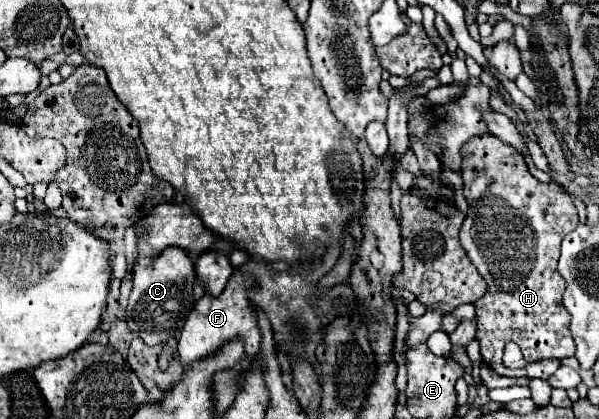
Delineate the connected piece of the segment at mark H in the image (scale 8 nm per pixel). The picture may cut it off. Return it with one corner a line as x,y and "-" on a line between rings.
479,135
471,137
461,151
461,177
463,177
463,195
469,203
467,217
463,221
459,239
461,245
471,259
471,263
479,269
483,279
487,281
487,293
477,299
475,305
475,321
483,361
503,377
525,377
525,369
507,369
501,361
505,343
515,341
525,361
541,361
551,357
573,357
575,343
569,331
571,315
563,307
563,291
565,279
557,271
559,247
567,233
571,233
579,225
577,209
569,197
569,193
557,183
541,183
537,181
523,159
523,155
497,139
495,135

